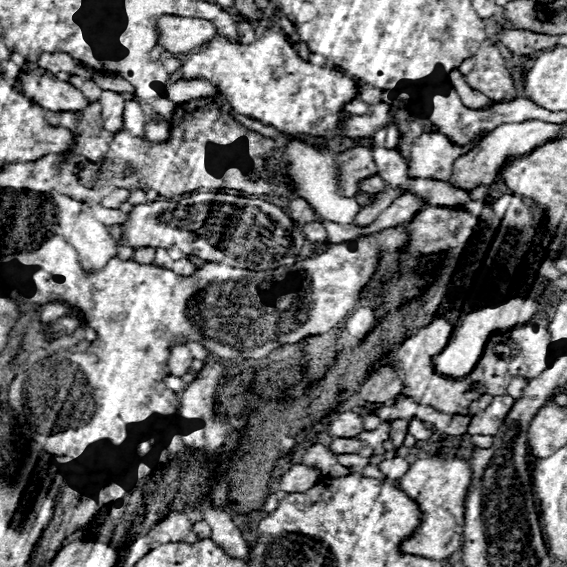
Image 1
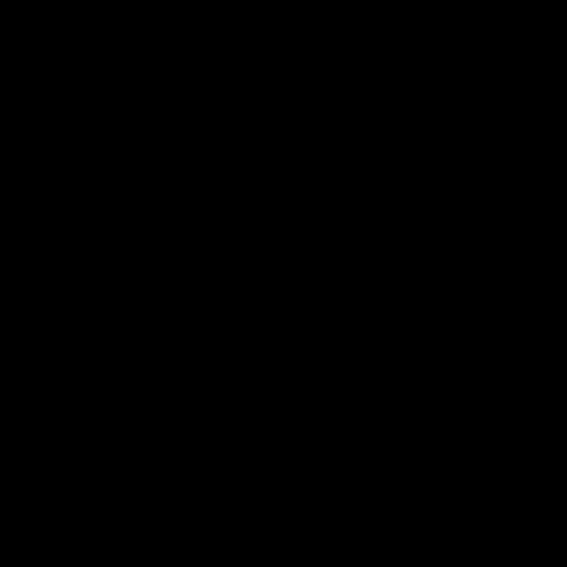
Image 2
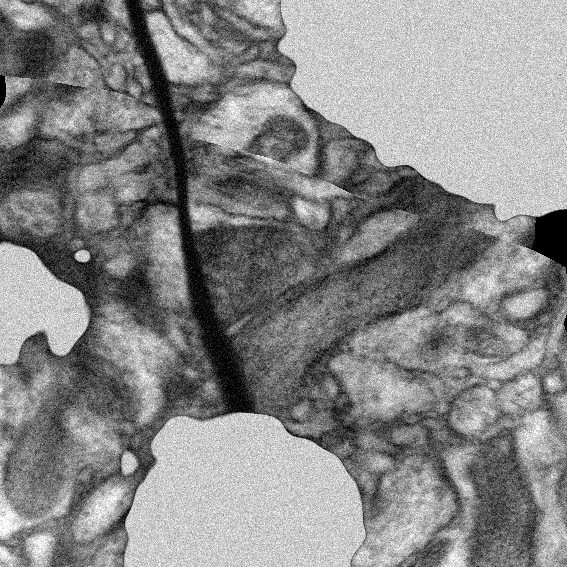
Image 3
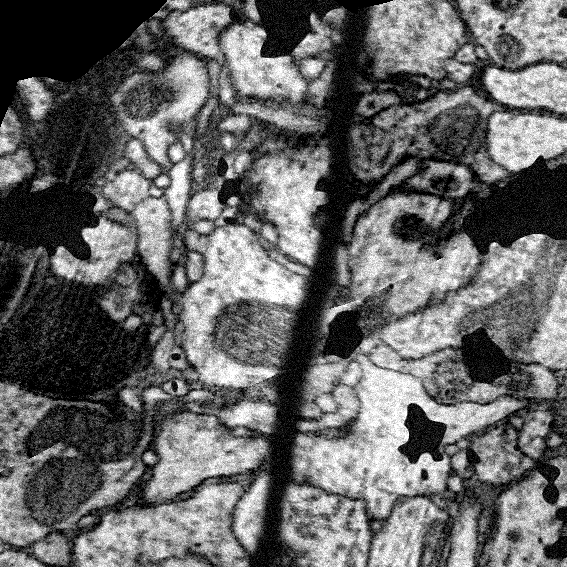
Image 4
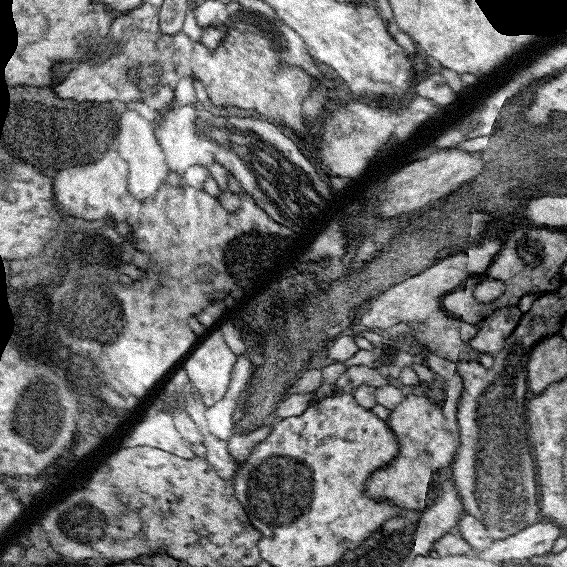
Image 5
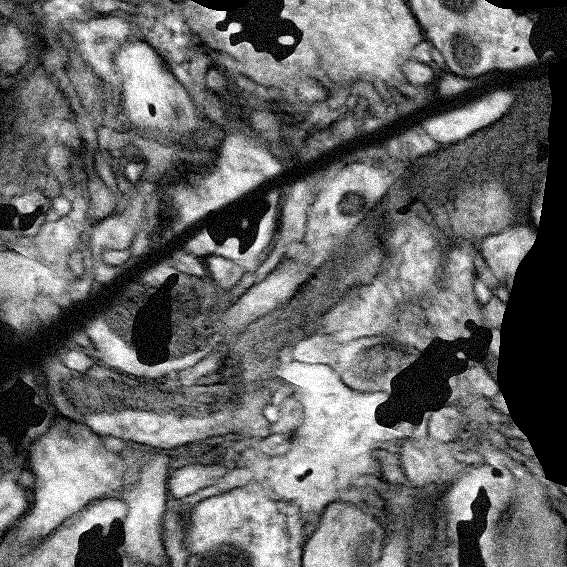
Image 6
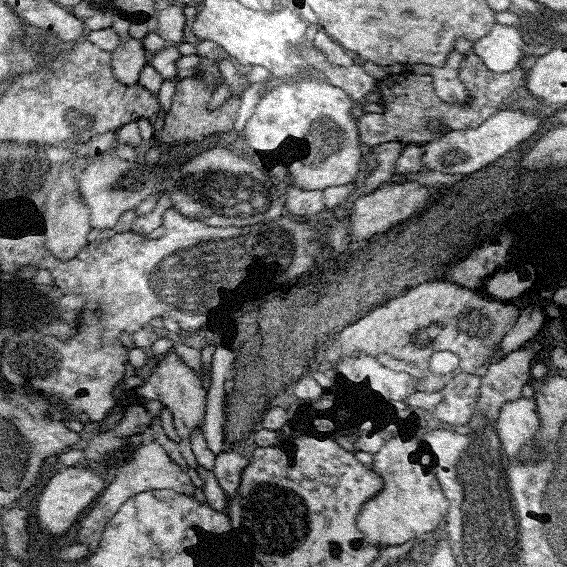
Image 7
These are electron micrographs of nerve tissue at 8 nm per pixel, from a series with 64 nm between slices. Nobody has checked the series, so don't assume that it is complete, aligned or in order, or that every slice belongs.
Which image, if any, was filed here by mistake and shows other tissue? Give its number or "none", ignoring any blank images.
none

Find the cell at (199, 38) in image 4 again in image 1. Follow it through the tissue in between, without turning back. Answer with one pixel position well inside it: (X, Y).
(176, 34)

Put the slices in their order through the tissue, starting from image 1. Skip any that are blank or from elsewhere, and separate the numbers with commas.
1, 5, 7, 3, 6, 4

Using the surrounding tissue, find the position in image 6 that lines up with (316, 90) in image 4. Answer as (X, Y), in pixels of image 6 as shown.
(196, 99)

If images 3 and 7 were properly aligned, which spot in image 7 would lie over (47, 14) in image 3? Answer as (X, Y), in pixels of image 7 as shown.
(55, 9)

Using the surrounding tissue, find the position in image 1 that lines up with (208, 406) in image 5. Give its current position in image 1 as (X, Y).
(207, 477)

